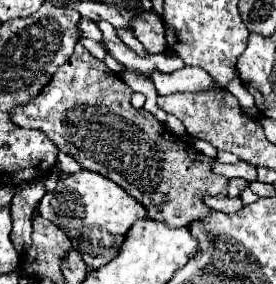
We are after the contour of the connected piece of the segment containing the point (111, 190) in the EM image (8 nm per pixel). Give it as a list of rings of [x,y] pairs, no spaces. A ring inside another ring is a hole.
[[[80,170],[76,174],[60,178],[54,192],[48,192],[40,200],[38,214],[60,226],[70,238],[72,246],[80,252],[84,264],[88,268],[96,268],[116,256],[128,228],[136,220],[144,218],[146,210],[112,180],[90,170]]]

